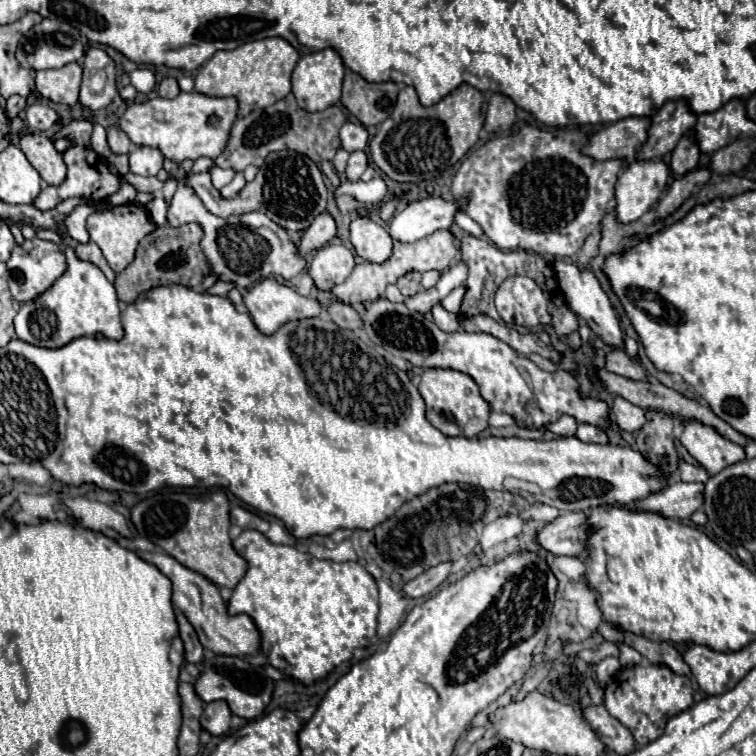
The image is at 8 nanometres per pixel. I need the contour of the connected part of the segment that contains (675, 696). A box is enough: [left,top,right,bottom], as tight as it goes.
[604,665,694,747]

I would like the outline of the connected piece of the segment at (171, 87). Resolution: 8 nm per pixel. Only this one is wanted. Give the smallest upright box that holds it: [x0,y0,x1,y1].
[158,77,180,99]

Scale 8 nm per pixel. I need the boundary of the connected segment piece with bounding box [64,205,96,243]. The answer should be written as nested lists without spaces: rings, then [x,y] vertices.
[[[82,205],[78,209],[74,209],[66,219],[64,219],[64,225],[68,227],[68,235],[78,241],[78,243],[88,243],[90,237],[88,237],[88,231],[86,231],[86,217],[90,213],[94,213],[96,207],[94,205]]]

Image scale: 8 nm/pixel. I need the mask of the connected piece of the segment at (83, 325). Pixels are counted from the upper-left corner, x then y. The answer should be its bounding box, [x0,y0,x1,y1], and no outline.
[14,247,124,349]

